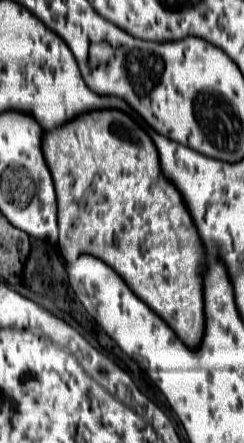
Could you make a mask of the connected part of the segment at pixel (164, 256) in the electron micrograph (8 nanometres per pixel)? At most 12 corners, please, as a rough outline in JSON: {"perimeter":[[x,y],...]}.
{"perimeter":[[121,111],[45,133],[59,249],[197,347],[205,249]]}

